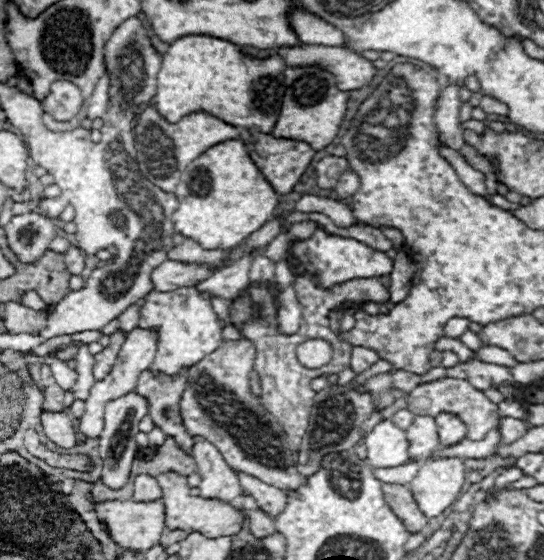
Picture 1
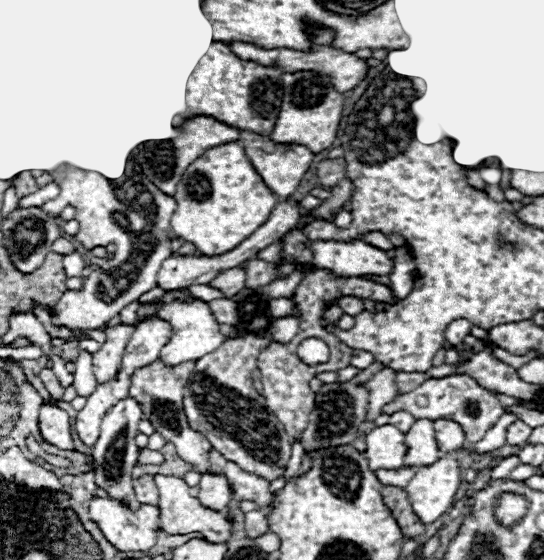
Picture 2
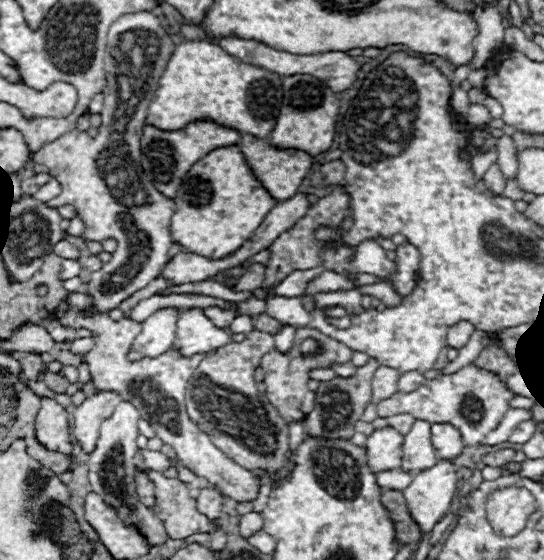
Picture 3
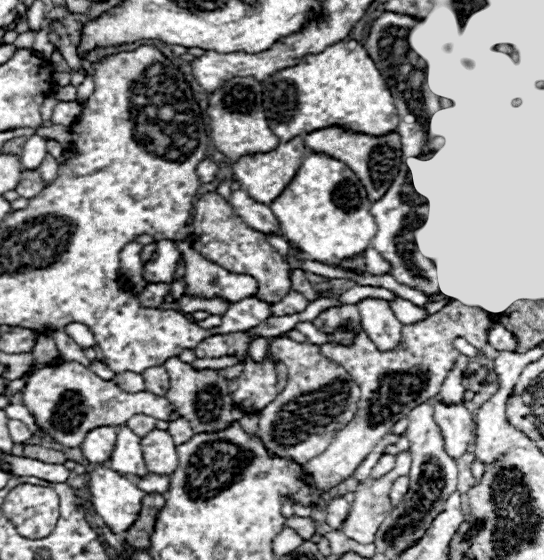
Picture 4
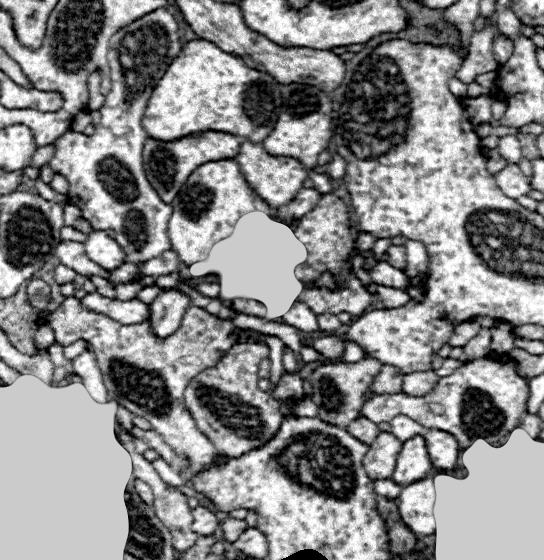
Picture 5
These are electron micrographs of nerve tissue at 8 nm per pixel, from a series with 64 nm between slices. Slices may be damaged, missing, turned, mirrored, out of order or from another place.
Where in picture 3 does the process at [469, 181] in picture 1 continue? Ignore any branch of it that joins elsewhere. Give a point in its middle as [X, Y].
[482, 160]

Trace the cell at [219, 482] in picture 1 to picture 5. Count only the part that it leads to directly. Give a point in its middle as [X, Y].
[205, 523]

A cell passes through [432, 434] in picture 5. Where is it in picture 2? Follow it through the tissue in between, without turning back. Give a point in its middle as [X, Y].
[450, 437]

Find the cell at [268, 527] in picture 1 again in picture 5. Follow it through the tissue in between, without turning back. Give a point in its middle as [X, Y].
[232, 528]

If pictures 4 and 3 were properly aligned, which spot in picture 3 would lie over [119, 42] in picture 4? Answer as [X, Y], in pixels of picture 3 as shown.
[424, 42]

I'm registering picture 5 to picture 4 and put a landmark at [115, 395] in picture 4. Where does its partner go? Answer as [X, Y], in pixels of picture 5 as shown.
[428, 395]

